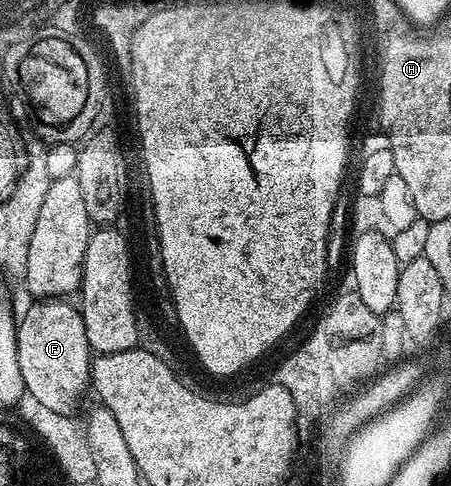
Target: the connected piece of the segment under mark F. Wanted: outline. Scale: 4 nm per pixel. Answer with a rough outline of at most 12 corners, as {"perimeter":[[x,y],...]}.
{"perimeter":[[40,298],[16,325],[24,391],[72,416],[94,353],[79,307]]}

